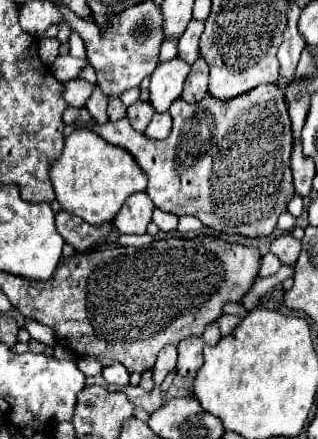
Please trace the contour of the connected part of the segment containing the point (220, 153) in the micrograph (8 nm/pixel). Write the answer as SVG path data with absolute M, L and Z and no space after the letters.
M259 84L251 92L245 92L229 102L221 102L211 96L205 96L195 104L177 100L169 114L173 118L173 130L165 140L151 140L145 134L135 132L127 118L119 122L93 122L85 126L109 144L125 148L131 156L135 156L149 180L145 192L153 200L155 208L175 216L195 216L203 222L203 226L223 234L241 234L249 238L269 236L275 230L279 214L285 212L287 202L293 198L293 176L289 164L293 148L291 118L279 86Z

